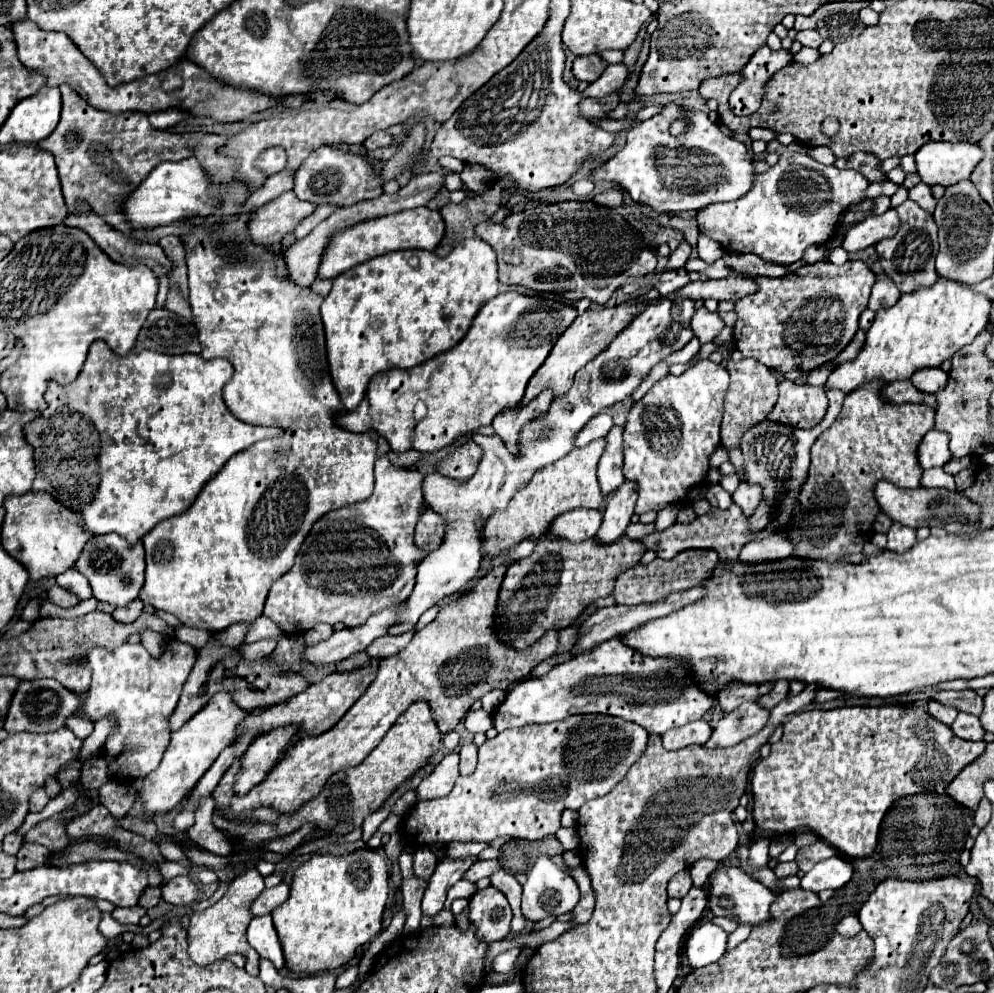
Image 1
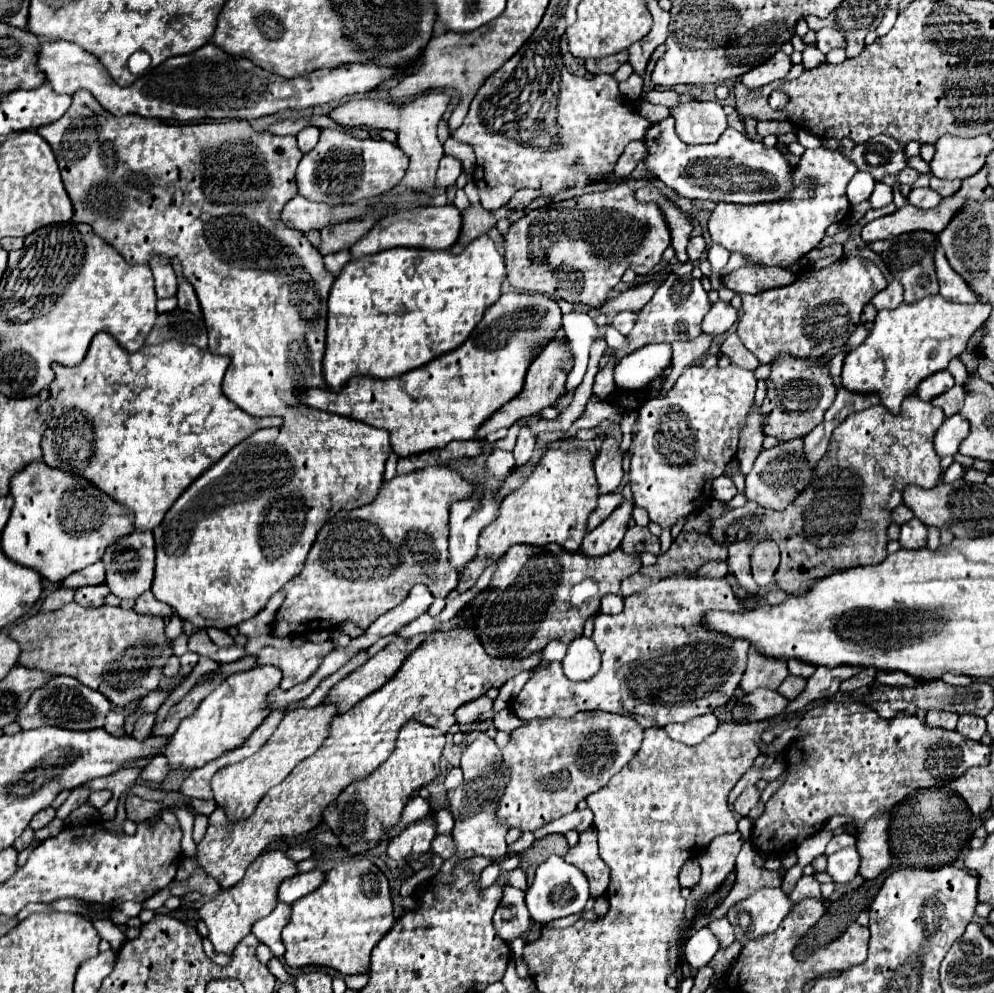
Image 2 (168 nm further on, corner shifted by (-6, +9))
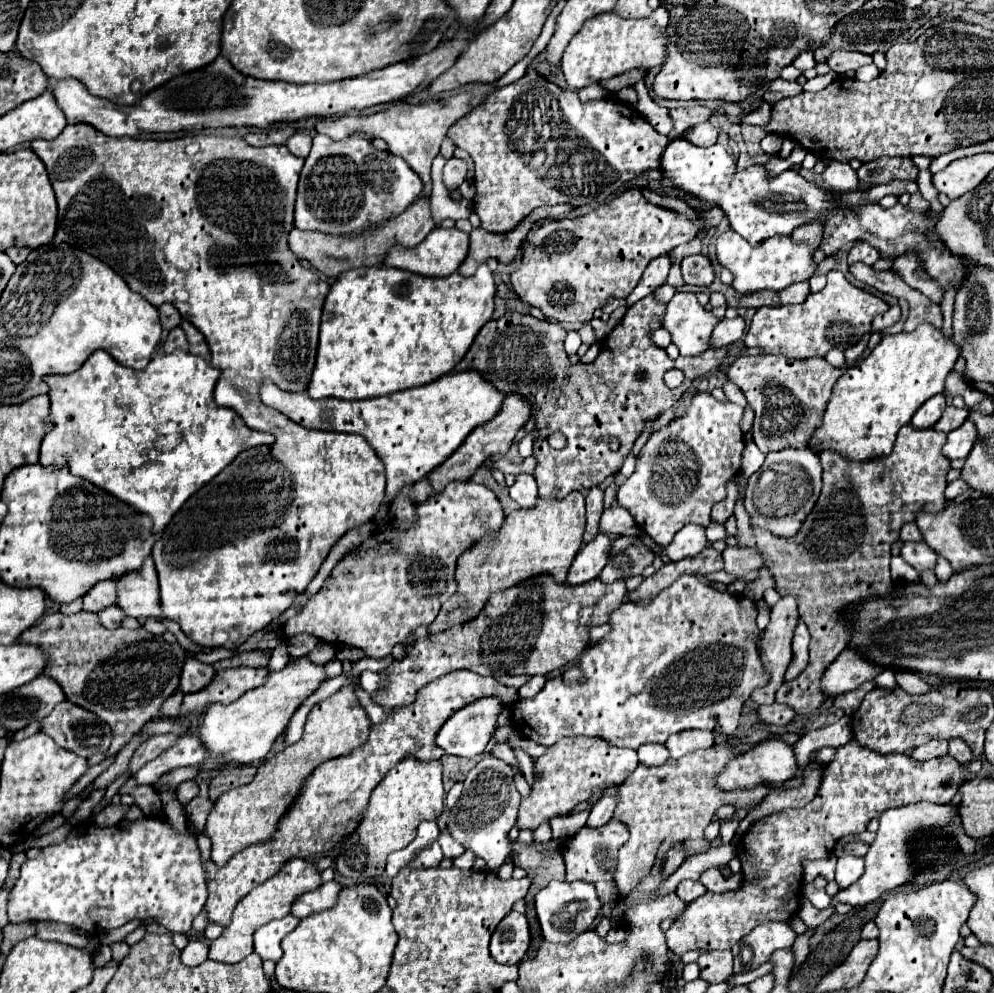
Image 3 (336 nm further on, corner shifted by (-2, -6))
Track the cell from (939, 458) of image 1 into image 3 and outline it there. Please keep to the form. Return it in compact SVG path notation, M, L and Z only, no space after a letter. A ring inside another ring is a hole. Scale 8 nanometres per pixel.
M965 420L963 426L959 426L959 430L949 432L947 434L947 442L943 446L943 452L949 460L955 458L967 458L973 444L977 440L977 432L975 432L975 424L971 420Z

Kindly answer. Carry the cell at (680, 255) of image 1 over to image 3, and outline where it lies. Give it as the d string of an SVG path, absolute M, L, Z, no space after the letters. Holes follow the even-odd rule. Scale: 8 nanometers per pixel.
M687 256L681 262L681 272L683 280L691 286L711 286L715 280L715 272L711 266L711 260L707 256Z

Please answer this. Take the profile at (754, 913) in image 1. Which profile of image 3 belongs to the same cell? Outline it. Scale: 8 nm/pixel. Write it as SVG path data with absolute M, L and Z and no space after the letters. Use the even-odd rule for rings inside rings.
M767 922L751 930L733 946L735 974L743 974L759 968L771 958L775 950L791 948L797 934L787 922Z

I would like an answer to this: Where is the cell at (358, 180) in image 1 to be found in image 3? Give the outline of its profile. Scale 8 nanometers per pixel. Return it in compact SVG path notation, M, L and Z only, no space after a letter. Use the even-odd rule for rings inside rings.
M315 134L313 148L305 158L305 166L299 178L297 202L295 202L295 226L299 230L313 230L323 234L351 236L375 226L387 224L387 220L407 210L423 190L421 178L407 166L407 162L387 150L377 150L369 138L349 136L345 140L331 140L329 136Z

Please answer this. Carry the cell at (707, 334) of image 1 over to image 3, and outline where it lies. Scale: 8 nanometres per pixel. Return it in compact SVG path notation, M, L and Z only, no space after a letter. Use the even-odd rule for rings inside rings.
M741 316L733 318L733 320L727 320L723 318L715 330L713 330L713 336L711 336L711 348L723 348L723 346L729 346L737 340L743 338L743 332L745 332L745 320Z

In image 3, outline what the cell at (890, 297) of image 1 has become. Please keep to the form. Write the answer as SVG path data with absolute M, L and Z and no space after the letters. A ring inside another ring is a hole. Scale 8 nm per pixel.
M891 306L887 312L875 316L875 320L873 320L873 330L875 330L875 332L877 332L877 330L885 330L885 328L897 324L899 318L901 318L901 308L899 308L899 306Z

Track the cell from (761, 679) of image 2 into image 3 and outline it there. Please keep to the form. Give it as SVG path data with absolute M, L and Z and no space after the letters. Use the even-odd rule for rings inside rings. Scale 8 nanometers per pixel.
M791 596L781 598L771 610L771 622L763 632L761 660L767 674L771 676L765 688L753 692L751 700L757 704L773 704L775 692L783 684L783 674L791 662L791 638L799 622L797 600Z

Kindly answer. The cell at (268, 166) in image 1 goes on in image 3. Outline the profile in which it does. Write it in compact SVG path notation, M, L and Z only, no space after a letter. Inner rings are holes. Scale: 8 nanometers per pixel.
M73 124L65 126L65 130L55 140L33 140L31 142L33 152L41 158L49 172L49 180L53 184L57 204L59 204L59 220L57 220L57 232L53 236L53 242L67 242L101 262L109 264L125 282L129 288L137 294L141 294L145 300L149 300L153 306L161 306L165 302L171 302L183 320L191 322L201 334L205 336L209 350L213 354L211 364L221 370L221 376L215 386L215 402L217 406L233 408L243 422L253 430L269 432L275 436L273 454L267 452L267 446L257 446L251 450L241 452L215 480L207 482L195 496L183 504L183 508L173 516L173 520L167 524L163 536L153 546L153 560L159 572L159 584L161 584L161 610L165 620L173 620L181 626L183 634L191 638L193 642L203 647L225 647L236 649L241 646L249 636L253 636L259 630L265 630L279 614L283 614L295 600L297 594L305 592L309 582L317 576L323 560L327 558L329 550L339 542L339 538L359 528L361 524L369 522L385 496L385 470L375 454L375 450L367 444L363 436L357 434L337 434L337 432L323 432L323 430L307 430L299 424L295 424L279 411L255 404L259 398L259 386L265 378L273 380L279 388L287 392L305 392L307 382L311 378L311 372L315 368L315 356L317 356L317 336L319 336L319 320L321 320L321 308L323 300L329 292L329 284L321 282L319 274L309 268L301 266L301 260L295 258L295 254L289 250L287 236L291 232L293 224L293 208L295 208L295 192L297 192L297 180L299 172L303 168L303 158L293 156L285 146L265 146L265 148L253 148L243 138L221 138L221 136L183 136L177 140L135 140L135 138L111 138L89 124Z

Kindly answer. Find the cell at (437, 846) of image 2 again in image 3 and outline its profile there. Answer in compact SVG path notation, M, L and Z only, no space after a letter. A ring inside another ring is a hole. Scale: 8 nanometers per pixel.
M447 828L441 830L439 844L441 844L441 850L443 850L443 856L445 858L457 858L457 856L461 856L465 852L465 848L459 842L453 840L453 836L447 832Z

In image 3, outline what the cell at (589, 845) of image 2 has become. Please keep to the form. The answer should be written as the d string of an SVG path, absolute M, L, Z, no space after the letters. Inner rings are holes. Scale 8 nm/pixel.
M611 818L601 828L589 828L589 826L581 828L575 836L569 838L567 844L565 842L561 844L563 860L567 854L567 880L591 880L597 886L597 894L603 904L617 902L619 894L615 888L613 872L615 872L617 852L625 842L627 842L627 826L623 826L621 820L615 820L615 818Z

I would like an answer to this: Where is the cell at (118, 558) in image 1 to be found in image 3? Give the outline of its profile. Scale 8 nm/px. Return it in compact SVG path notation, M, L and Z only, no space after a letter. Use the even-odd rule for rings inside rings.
M149 556L139 572L117 578L117 606L137 620L161 618L159 582L153 558Z

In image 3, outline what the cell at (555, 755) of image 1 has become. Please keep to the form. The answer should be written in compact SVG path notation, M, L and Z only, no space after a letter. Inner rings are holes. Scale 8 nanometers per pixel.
M563 738L559 740L557 744L553 744L545 756L541 758L535 758L535 768L541 772L541 778L537 778L531 786L531 794L529 798L525 798L521 802L521 808L519 808L519 818L517 818L517 828L523 830L523 828L531 828L535 830L537 826L541 826L543 822L549 822L551 818L555 816L565 816L567 812L571 812L577 804L589 800L595 792L603 792L611 786L619 786L623 784L629 774L637 768L639 760L637 760L637 752L635 750L629 750L629 748L617 748L617 746L611 746L607 744L605 740L601 738Z

